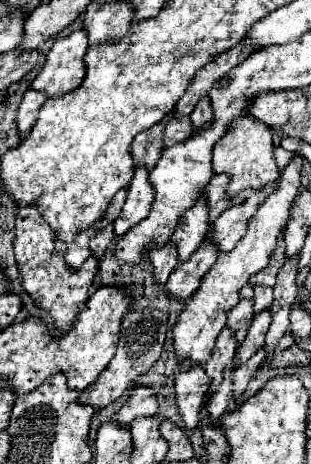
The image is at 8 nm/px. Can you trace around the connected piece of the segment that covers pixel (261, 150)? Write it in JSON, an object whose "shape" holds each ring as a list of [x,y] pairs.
{"shape":[[[242,115],[240,119],[234,119],[226,135],[214,145],[212,165],[214,165],[214,173],[232,175],[232,181],[228,185],[230,197],[238,195],[238,191],[242,189],[248,189],[248,187],[258,189],[270,181],[276,181],[280,171],[274,159],[274,143],[272,143],[270,127],[266,127],[266,123],[254,119],[252,115]]]}

